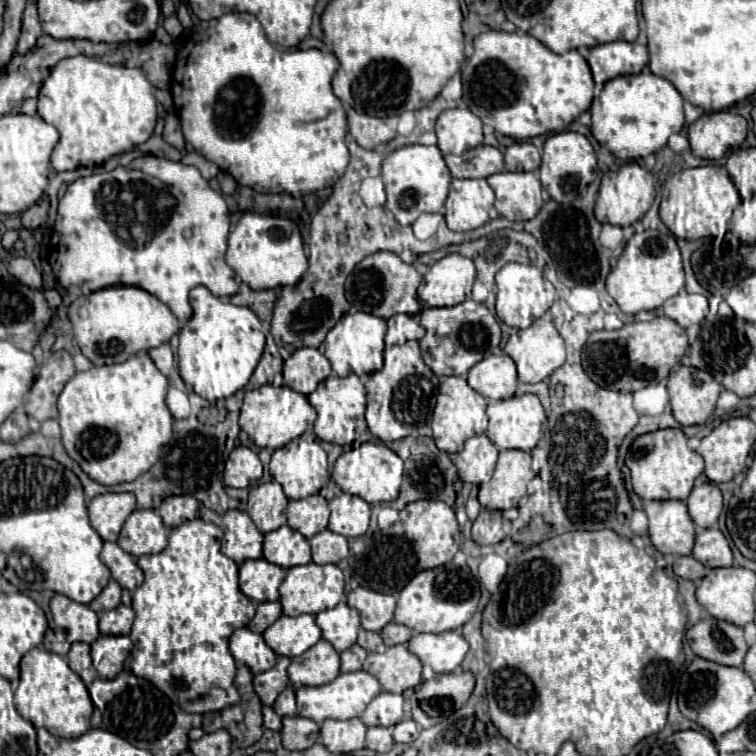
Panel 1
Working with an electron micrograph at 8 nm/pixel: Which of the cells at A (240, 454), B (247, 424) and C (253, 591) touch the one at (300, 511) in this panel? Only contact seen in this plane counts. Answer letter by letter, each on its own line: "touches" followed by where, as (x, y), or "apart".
A: apart
B: apart
C: apart

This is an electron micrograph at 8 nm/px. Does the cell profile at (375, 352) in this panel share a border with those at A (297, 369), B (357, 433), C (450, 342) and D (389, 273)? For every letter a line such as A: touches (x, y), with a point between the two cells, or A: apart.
A: touches (328, 360)
B: touches (351, 373)
C: apart
D: touches (369, 313)

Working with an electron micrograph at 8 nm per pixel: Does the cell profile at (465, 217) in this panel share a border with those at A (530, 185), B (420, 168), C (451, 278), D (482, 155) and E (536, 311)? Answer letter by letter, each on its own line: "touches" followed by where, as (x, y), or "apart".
A: touches (493, 193)
B: touches (449, 186)
C: apart
D: touches (470, 178)
E: apart

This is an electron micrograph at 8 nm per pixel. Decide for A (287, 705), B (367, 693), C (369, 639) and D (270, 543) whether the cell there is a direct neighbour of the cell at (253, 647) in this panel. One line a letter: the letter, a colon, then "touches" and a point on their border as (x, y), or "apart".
A: apart
B: apart
C: apart
D: apart

